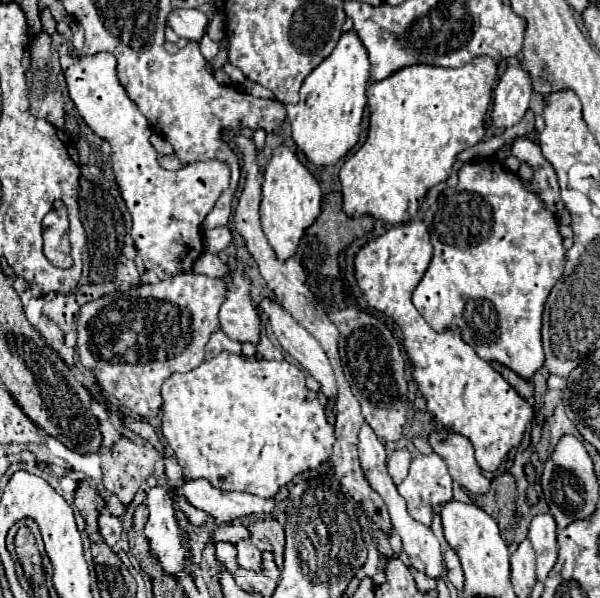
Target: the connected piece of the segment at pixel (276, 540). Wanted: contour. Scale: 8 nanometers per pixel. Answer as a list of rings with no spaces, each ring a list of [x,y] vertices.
[[[267,517],[267,519],[257,519],[253,525],[249,525],[251,531],[251,543],[259,551],[269,551],[275,555],[277,567],[283,569],[283,549],[285,549],[285,531],[283,527]]]

